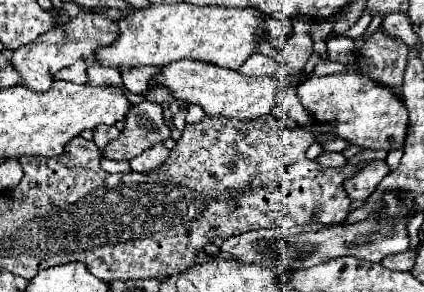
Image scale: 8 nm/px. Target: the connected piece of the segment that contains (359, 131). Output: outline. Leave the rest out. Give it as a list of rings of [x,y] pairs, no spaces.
[[[344,71],[326,77],[312,75],[298,85],[296,95],[316,123],[332,125],[336,137],[348,141],[350,145],[392,151],[400,149],[406,141],[408,111],[402,99],[398,99],[392,89],[372,81],[366,75],[360,75],[356,71]]]

